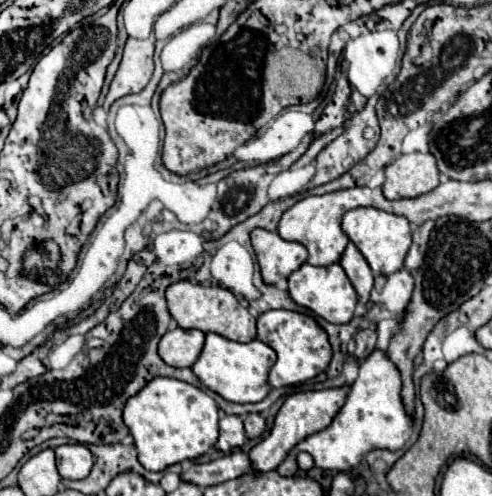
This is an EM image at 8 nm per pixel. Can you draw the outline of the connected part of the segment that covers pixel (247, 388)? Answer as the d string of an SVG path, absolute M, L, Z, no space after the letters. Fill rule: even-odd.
M208 333L204 349L198 361L192 365L196 377L214 393L232 403L258 403L262 401L272 385L268 383L268 371L276 361L276 353L262 341L254 339L250 343L230 341L218 333Z

